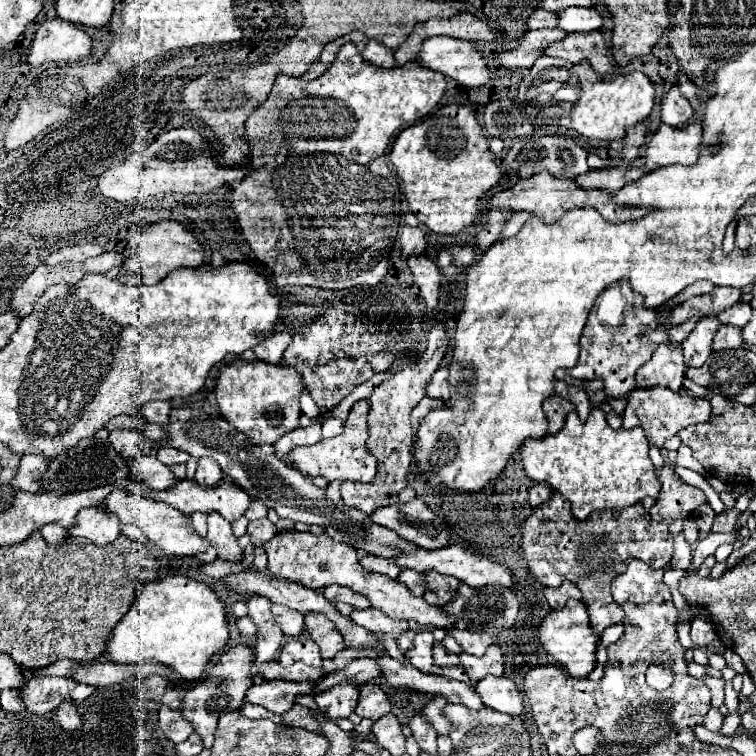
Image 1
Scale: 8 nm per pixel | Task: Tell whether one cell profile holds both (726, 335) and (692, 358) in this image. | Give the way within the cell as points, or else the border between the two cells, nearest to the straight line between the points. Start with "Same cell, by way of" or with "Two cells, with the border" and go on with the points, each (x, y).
Two cells, with the border (714, 351), (713, 340), (716, 336), (717, 330), (722, 325)

